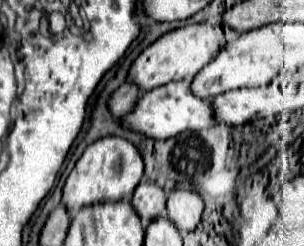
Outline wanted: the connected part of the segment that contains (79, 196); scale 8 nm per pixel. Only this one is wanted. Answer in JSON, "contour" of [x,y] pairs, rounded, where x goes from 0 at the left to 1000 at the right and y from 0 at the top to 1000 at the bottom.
{"contour":[[[391,553],[332,561],[286,593],[286,610],[273,618],[273,634],[253,650],[247,683],[220,715],[201,829],[214,829],[220,870],[240,878],[260,846],[286,829],[319,829],[352,813],[378,821],[378,813],[418,805],[444,772],[444,748],[457,748],[464,715],[470,715],[470,642],[431,577]]]}

